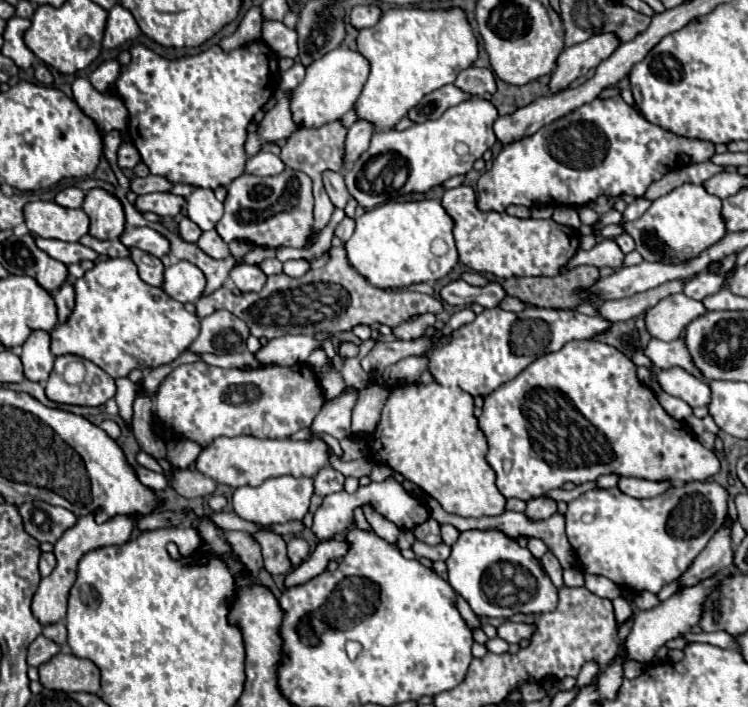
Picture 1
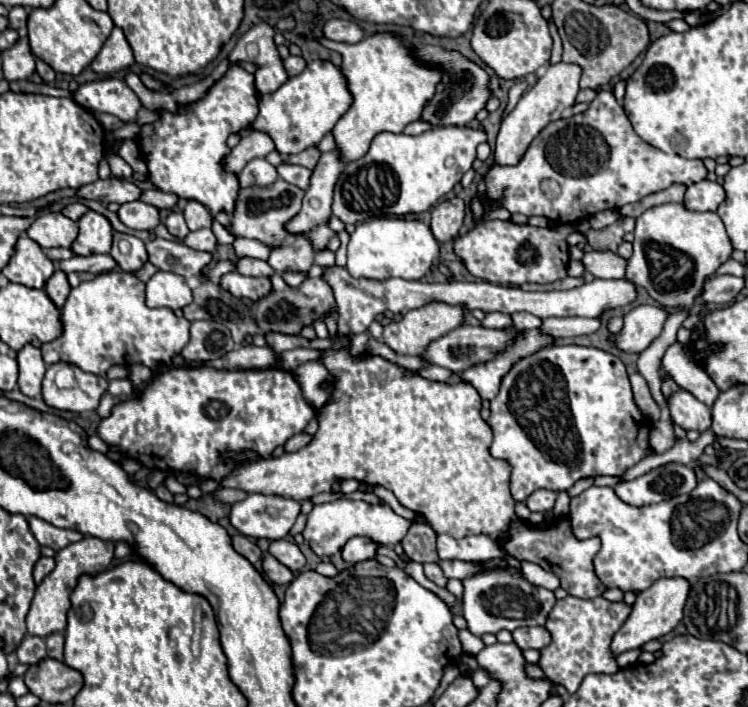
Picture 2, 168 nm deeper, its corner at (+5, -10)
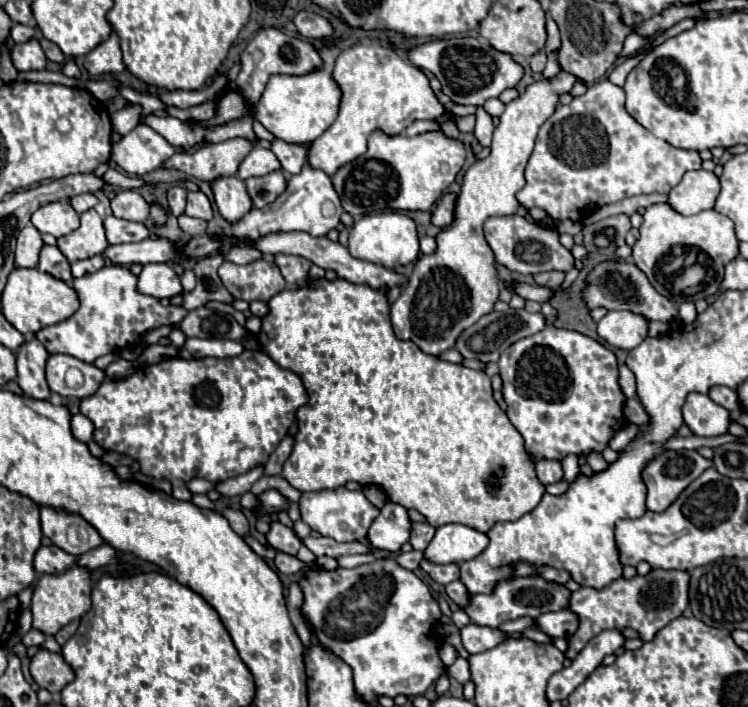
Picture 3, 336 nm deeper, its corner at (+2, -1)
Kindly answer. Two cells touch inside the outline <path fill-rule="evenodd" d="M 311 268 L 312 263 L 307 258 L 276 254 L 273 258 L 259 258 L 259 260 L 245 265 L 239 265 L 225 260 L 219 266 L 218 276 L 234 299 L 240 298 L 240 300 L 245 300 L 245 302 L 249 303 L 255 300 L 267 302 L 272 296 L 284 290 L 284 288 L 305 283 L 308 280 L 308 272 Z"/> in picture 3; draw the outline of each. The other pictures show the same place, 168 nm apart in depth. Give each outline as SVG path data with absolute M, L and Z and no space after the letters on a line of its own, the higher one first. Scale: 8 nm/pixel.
M276 254L273 261L277 264L281 275L285 278L288 287L302 285L308 280L308 272L312 268L312 263L295 255Z
M259 258L250 264L239 265L223 261L218 276L234 299L245 302L267 302L288 287L273 258Z

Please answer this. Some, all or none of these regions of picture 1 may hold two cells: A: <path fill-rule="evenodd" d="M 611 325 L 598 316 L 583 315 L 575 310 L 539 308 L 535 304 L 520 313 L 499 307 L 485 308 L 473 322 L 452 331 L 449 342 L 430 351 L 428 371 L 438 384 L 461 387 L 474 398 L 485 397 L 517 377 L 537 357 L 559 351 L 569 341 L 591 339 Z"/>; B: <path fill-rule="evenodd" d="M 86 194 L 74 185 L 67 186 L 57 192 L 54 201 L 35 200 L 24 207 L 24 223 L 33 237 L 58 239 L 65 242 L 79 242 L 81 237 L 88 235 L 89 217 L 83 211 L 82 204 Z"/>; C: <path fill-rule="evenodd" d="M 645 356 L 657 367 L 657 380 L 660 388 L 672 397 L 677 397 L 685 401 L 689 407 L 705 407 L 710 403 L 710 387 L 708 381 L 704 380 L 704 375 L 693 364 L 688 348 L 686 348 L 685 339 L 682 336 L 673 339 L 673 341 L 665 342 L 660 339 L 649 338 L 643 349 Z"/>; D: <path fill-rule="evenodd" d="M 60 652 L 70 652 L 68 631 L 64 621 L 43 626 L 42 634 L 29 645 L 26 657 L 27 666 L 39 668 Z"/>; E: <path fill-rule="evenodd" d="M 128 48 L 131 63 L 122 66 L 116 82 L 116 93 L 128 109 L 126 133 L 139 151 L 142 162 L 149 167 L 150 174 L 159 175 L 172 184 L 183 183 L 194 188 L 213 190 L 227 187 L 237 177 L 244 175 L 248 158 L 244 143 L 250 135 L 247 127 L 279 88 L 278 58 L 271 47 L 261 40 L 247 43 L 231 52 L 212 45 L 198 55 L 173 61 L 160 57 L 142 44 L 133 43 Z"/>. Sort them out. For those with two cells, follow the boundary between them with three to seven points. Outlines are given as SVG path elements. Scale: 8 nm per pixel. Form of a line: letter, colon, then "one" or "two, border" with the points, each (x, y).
A: one
B: two, border (53, 202), (57, 202), (65, 207), (81, 208)
C: two, border (658, 370), (680, 366), (703, 380)
D: two, border (42, 634), (50, 638), (62, 651)
E: one

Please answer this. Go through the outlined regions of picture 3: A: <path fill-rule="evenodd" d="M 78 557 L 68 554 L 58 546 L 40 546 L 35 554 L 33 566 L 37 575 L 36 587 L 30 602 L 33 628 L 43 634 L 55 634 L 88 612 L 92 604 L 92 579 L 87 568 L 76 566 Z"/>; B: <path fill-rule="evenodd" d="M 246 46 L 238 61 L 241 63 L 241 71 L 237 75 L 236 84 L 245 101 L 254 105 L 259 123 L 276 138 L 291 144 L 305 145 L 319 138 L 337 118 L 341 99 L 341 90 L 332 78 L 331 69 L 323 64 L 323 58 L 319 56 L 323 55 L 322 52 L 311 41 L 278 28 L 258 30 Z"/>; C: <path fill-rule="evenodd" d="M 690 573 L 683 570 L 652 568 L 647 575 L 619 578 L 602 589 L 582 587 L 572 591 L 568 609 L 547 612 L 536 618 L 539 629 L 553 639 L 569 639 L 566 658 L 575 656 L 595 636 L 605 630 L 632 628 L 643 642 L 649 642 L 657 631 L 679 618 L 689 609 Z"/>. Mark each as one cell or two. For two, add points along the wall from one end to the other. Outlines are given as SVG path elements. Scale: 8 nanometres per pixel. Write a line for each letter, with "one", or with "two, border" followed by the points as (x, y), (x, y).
A: two, border (75, 565), (58, 574), (41, 574), (37, 577)
B: two, border (326, 67), (315, 69), (302, 75), (273, 74), (266, 81), (256, 105)
C: two, border (568, 609), (578, 617), (579, 621), (578, 627), (569, 638)

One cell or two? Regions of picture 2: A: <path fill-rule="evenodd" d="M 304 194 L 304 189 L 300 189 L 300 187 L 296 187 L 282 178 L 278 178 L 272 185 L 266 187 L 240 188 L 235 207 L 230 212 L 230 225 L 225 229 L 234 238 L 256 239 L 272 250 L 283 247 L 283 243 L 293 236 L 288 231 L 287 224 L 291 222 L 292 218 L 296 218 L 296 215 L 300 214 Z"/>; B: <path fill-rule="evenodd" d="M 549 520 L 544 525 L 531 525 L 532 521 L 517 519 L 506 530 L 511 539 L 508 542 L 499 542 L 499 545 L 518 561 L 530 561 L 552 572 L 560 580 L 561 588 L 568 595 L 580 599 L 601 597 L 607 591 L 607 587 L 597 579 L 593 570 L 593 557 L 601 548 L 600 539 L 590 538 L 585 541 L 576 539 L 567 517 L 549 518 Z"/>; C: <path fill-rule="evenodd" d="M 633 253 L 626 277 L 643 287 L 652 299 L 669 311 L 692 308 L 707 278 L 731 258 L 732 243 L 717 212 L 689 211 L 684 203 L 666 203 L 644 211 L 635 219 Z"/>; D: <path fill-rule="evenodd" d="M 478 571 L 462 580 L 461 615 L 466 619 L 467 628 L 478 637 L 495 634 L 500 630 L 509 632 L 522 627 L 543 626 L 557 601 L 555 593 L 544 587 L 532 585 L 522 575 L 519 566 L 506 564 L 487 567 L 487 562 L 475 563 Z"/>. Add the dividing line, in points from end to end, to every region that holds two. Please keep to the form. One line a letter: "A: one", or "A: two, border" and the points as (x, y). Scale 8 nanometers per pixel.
A: one
B: one
C: one
D: one

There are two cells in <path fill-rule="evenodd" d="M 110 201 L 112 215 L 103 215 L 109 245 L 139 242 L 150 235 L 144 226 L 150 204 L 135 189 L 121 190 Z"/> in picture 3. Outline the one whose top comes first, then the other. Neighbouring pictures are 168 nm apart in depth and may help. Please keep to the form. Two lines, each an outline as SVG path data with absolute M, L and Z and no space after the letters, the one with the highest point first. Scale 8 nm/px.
M135 189L121 190L110 201L112 215L130 222L144 223L150 204Z
M103 215L103 227L109 245L139 242L150 235L144 223L130 222L113 215Z

